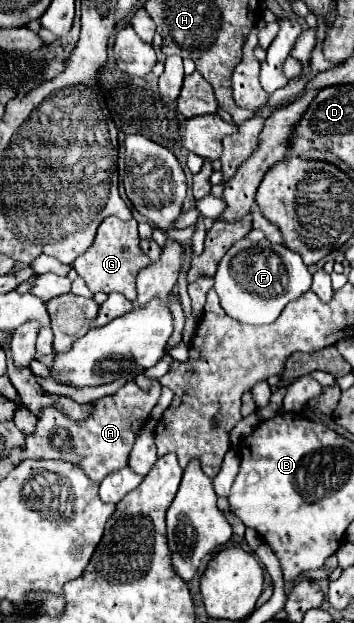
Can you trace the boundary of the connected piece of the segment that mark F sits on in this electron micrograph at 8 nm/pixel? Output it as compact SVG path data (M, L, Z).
M242 238L224 254L214 276L214 290L220 298L220 306L230 318L242 324L274 322L288 302L310 290L310 284L312 274L296 252L282 244L272 244L268 240L252 242L248 238Z

